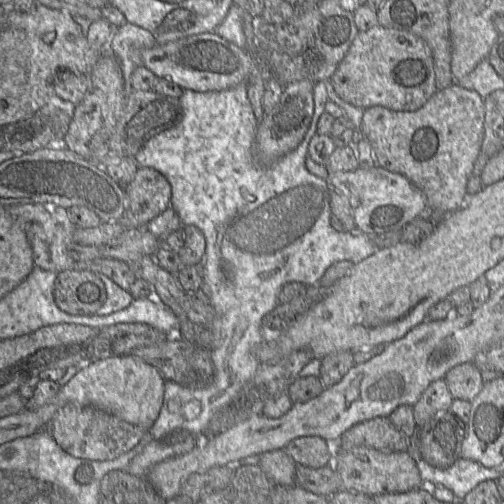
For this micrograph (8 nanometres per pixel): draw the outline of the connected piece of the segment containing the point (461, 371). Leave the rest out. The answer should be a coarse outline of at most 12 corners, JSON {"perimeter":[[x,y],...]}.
{"perimeter":[[472,362],[443,379],[454,399],[470,402],[484,385]]}

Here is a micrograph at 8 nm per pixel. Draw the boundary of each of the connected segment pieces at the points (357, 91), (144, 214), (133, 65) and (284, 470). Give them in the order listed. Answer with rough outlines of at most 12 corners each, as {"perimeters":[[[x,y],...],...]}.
{"perimeters":[[[358,31],[330,80],[362,109],[416,111],[438,91],[426,42]],[[139,167],[125,188],[127,228],[145,228],[171,206],[171,184]],[[129,22],[116,28],[105,52],[120,65],[126,96],[154,32]],[[283,449],[261,454],[272,481],[296,486],[297,465]]]}

